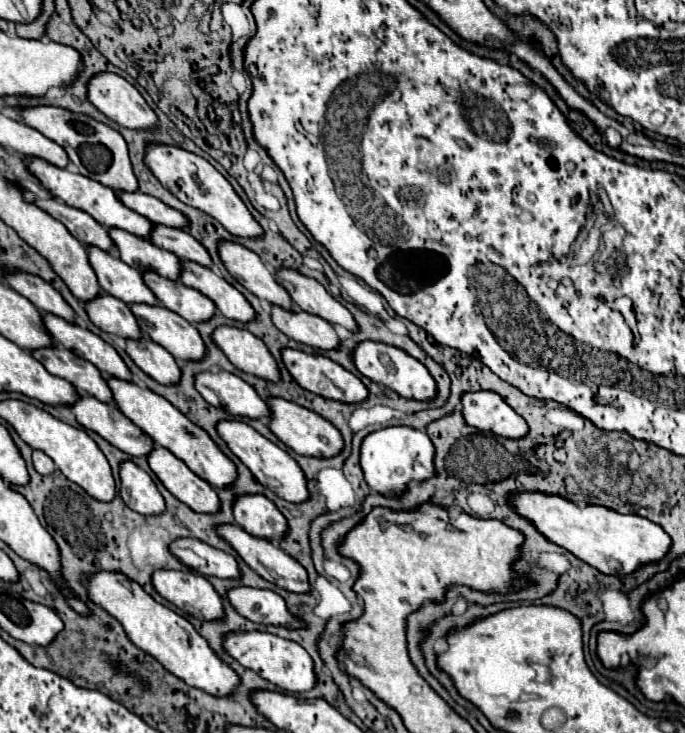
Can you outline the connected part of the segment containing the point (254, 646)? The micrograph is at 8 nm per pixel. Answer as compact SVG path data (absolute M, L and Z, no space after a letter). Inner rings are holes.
M251 630L251 632L229 632L223 638L223 648L241 666L255 670L259 676L263 676L265 680L273 682L275 686L279 686L283 690L289 690L289 692L305 692L305 690L311 690L313 684L315 684L313 660L305 652L305 648L301 648L297 642L285 640L285 638L275 636L275 634L269 634L269 632Z

